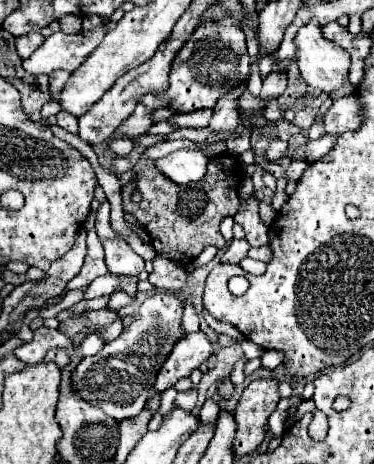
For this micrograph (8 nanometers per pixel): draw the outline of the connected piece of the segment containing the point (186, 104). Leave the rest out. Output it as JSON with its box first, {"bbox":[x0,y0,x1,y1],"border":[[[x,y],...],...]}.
{"bbox":[153,18,249,114],"border":[[[231,18],[221,22],[201,24],[187,44],[177,52],[171,72],[169,72],[169,88],[163,92],[153,92],[159,98],[169,98],[169,108],[179,114],[193,112],[199,108],[213,108],[219,96],[231,92],[231,88],[239,88],[247,80],[249,74],[249,54],[245,44],[245,34],[231,24]]]}

